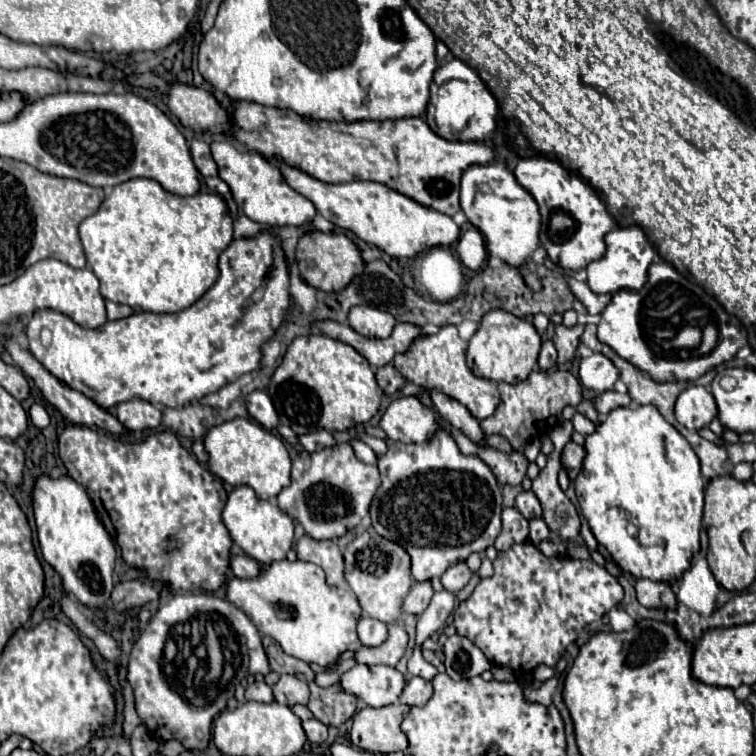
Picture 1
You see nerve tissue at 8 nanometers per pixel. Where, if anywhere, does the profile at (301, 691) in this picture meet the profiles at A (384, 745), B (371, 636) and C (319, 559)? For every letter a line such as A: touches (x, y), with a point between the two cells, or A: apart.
A: apart
B: apart
C: apart

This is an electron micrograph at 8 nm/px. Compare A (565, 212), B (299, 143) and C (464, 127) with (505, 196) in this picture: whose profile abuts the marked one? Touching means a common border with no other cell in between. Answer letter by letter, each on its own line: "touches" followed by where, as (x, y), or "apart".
A: touches (535, 201)
B: touches (461, 176)
C: apart

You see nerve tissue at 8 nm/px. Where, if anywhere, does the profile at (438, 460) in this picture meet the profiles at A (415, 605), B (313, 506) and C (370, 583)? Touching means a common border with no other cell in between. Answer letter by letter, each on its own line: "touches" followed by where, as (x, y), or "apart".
A: touches (422, 581)
B: touches (376, 491)
C: touches (399, 545)

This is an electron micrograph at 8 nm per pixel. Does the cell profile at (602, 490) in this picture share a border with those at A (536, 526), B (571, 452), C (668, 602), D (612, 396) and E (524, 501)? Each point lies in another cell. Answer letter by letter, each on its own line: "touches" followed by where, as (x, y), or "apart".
A: apart
B: touches (581, 464)
C: touches (653, 579)
D: touches (618, 407)
E: apart

